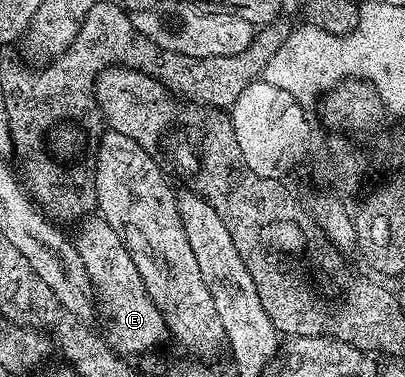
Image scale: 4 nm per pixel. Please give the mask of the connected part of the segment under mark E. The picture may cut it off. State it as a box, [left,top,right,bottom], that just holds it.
[75,215,167,355]

